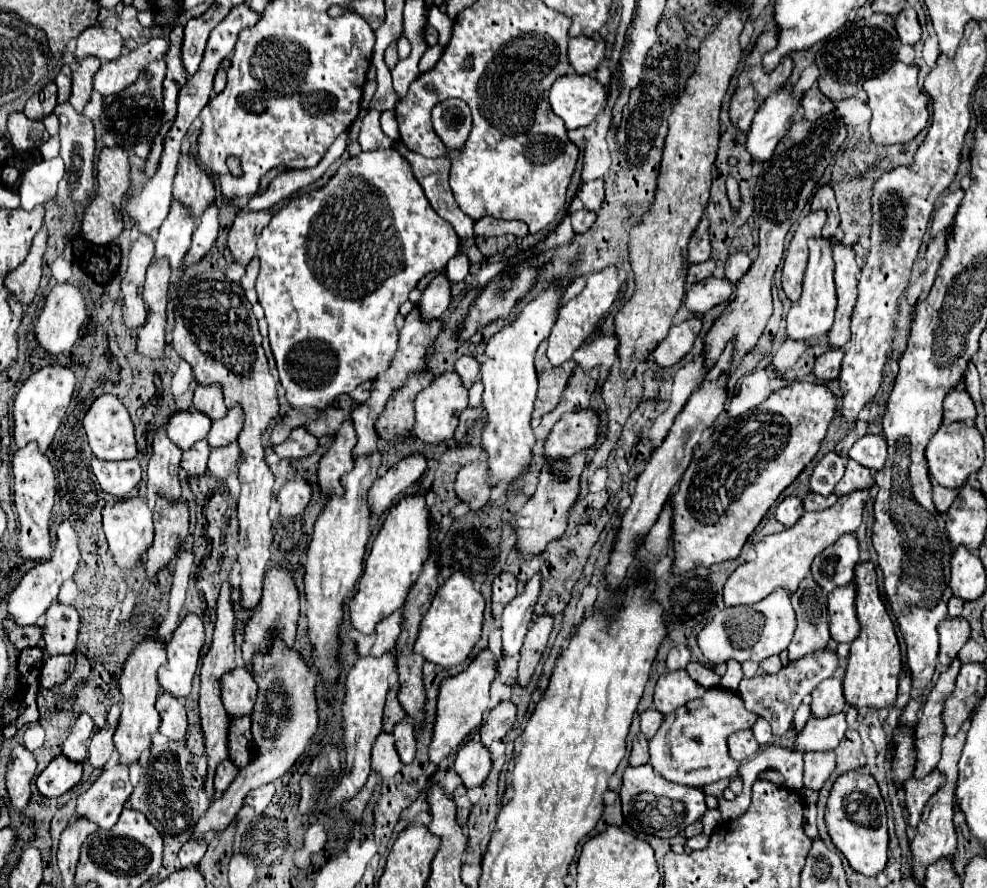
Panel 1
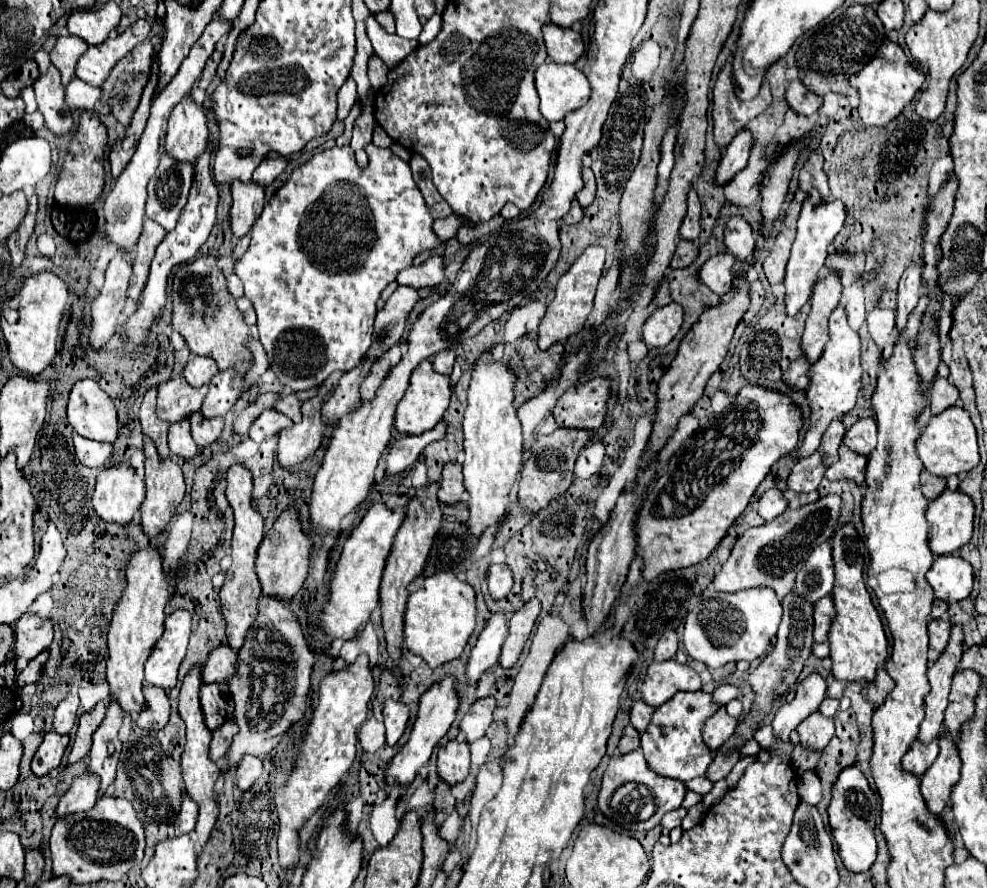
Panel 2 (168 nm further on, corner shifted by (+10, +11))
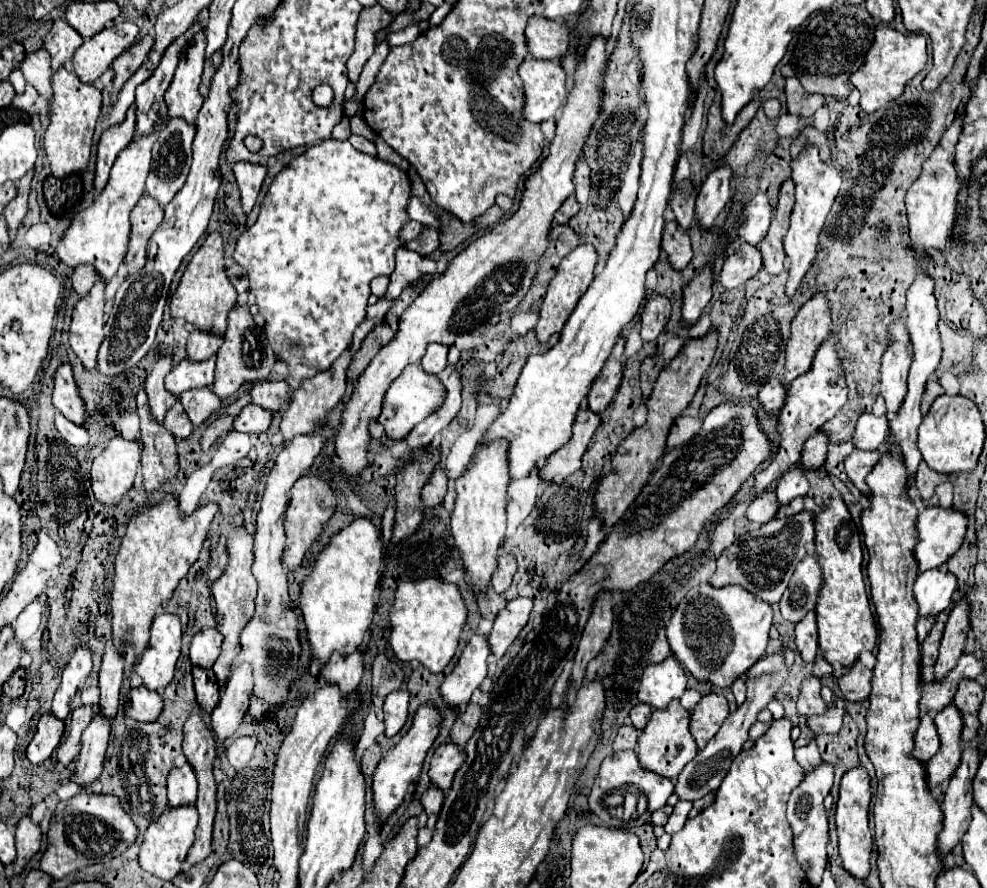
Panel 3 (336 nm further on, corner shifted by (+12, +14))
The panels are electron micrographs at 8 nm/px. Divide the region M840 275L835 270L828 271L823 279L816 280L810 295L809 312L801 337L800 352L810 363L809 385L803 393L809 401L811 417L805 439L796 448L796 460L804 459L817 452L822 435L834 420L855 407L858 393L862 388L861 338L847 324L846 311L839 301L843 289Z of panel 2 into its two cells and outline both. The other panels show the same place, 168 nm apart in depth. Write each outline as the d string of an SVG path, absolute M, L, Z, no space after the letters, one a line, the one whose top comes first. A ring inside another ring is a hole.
M835 270L828 271L823 279L816 280L810 295L809 312L801 337L800 352L808 363L816 363L829 342L828 321L840 304L843 285Z
M840 304L831 313L828 321L829 342L825 345L819 360L810 364L809 385L803 392L811 409L810 425L805 433L805 439L796 448L796 460L817 452L818 444L829 424L834 420L840 420L842 415L855 407L858 393L862 388L861 338L858 332L847 324L846 311L843 308Z

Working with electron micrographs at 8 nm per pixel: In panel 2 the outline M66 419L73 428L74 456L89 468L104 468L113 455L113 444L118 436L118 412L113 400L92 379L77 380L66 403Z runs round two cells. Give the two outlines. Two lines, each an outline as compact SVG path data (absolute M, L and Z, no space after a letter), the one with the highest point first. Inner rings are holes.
M77 380L71 387L66 419L69 426L86 439L111 444L117 439L118 412L96 380Z
M73 432L72 442L74 456L83 465L89 468L104 468L113 455L113 444L86 439L77 432Z

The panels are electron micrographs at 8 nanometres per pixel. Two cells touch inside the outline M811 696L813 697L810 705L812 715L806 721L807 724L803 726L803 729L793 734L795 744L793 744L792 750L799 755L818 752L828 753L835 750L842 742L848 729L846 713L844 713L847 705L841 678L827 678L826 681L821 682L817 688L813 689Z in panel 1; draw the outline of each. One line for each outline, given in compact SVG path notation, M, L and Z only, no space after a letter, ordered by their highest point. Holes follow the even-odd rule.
M827 678L813 689L811 696L813 699L810 708L813 716L824 717L844 712L847 706L841 678Z
M839 712L829 716L811 715L800 732L794 733L793 752L799 755L806 753L828 753L835 750L845 737L848 729L846 713Z

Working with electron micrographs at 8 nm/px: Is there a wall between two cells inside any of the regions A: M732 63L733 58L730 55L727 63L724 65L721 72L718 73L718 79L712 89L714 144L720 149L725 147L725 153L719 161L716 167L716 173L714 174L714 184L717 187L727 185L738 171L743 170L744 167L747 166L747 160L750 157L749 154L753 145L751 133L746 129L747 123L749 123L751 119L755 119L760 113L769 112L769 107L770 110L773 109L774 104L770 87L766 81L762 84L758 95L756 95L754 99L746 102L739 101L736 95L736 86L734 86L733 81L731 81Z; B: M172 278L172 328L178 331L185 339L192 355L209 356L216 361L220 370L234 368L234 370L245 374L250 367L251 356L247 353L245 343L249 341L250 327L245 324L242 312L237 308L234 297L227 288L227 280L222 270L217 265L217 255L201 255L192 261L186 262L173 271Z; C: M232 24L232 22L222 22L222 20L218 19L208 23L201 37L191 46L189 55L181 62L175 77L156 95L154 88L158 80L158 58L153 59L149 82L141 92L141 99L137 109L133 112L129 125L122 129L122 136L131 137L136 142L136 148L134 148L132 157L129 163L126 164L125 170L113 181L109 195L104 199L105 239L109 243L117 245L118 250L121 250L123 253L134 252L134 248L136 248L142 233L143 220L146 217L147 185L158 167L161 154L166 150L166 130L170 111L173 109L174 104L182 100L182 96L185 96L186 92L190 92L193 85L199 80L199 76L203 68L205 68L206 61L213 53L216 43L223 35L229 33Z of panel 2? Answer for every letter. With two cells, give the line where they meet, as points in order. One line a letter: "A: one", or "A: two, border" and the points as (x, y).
A: two, border (745, 128), (728, 143), (726, 148)
B: one
C: two, border (155, 95), (151, 100), (147, 120), (137, 142)

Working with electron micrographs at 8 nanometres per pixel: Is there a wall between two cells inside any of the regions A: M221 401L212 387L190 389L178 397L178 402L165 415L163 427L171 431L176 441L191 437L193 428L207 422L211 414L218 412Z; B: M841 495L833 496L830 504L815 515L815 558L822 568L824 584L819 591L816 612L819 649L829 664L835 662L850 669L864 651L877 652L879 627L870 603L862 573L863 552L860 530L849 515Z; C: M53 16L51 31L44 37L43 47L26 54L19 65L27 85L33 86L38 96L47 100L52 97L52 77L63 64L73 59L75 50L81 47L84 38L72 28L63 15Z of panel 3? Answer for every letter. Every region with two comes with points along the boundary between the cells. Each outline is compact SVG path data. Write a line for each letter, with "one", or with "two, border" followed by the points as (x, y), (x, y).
A: two, border (179, 400), (186, 414), (193, 427)
B: one
C: two, border (43, 46), (50, 56), (50, 67), (54, 71)

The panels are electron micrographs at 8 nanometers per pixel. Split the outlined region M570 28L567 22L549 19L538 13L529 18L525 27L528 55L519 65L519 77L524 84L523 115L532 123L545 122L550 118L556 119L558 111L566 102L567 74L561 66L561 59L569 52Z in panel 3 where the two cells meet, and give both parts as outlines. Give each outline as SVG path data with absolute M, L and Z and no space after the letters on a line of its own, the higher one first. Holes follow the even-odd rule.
M538 13L525 27L528 55L540 60L561 61L569 52L570 28L567 22Z
M527 55L518 72L524 84L523 115L527 120L540 123L556 119L568 96L567 74L561 62Z

